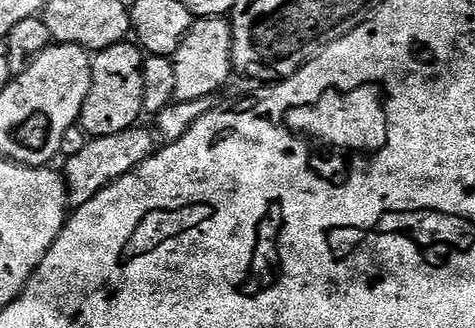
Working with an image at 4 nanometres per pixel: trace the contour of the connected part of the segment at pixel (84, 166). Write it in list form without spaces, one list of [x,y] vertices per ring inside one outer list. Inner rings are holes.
[[[136,124],[125,132],[117,132],[113,136],[91,138],[77,156],[66,159],[65,177],[67,179],[67,196],[72,207],[78,208],[85,205],[93,196],[97,196],[105,188],[109,188],[121,176],[149,160],[160,149],[161,142],[156,131],[144,124]]]

